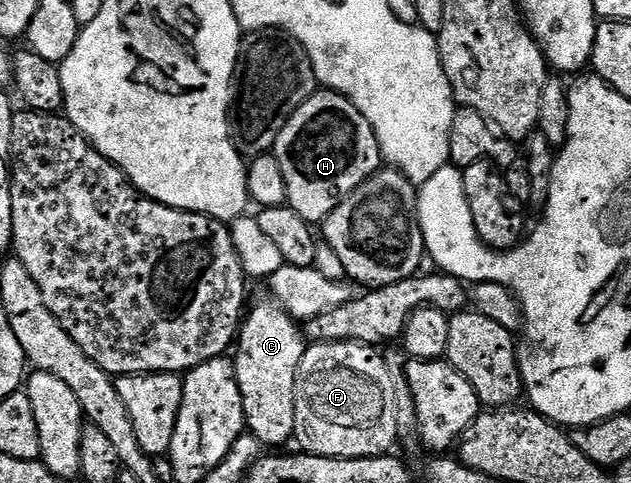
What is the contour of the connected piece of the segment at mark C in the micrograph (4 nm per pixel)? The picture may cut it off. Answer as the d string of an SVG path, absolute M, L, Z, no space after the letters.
M274 302L250 311L239 328L235 355L233 351L235 376L243 398L243 421L264 448L279 449L295 434L295 378L305 350L305 335L300 324Z

